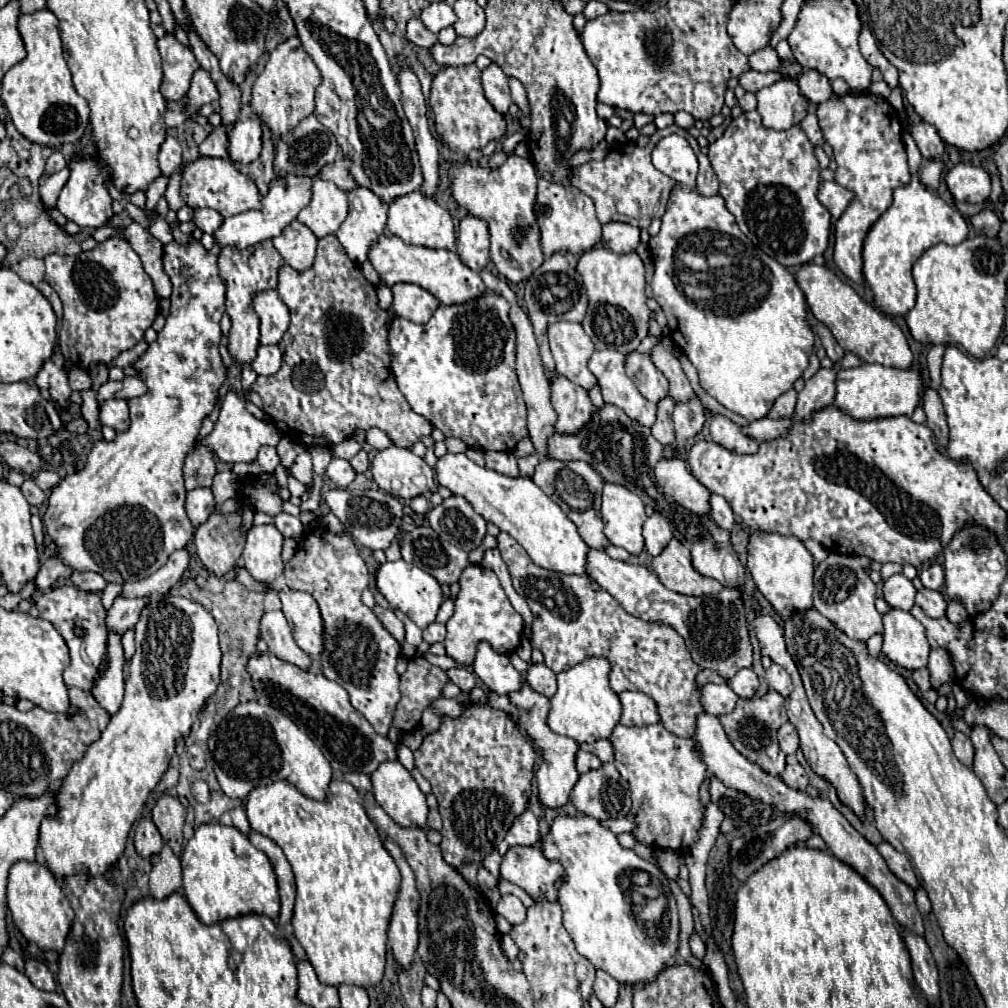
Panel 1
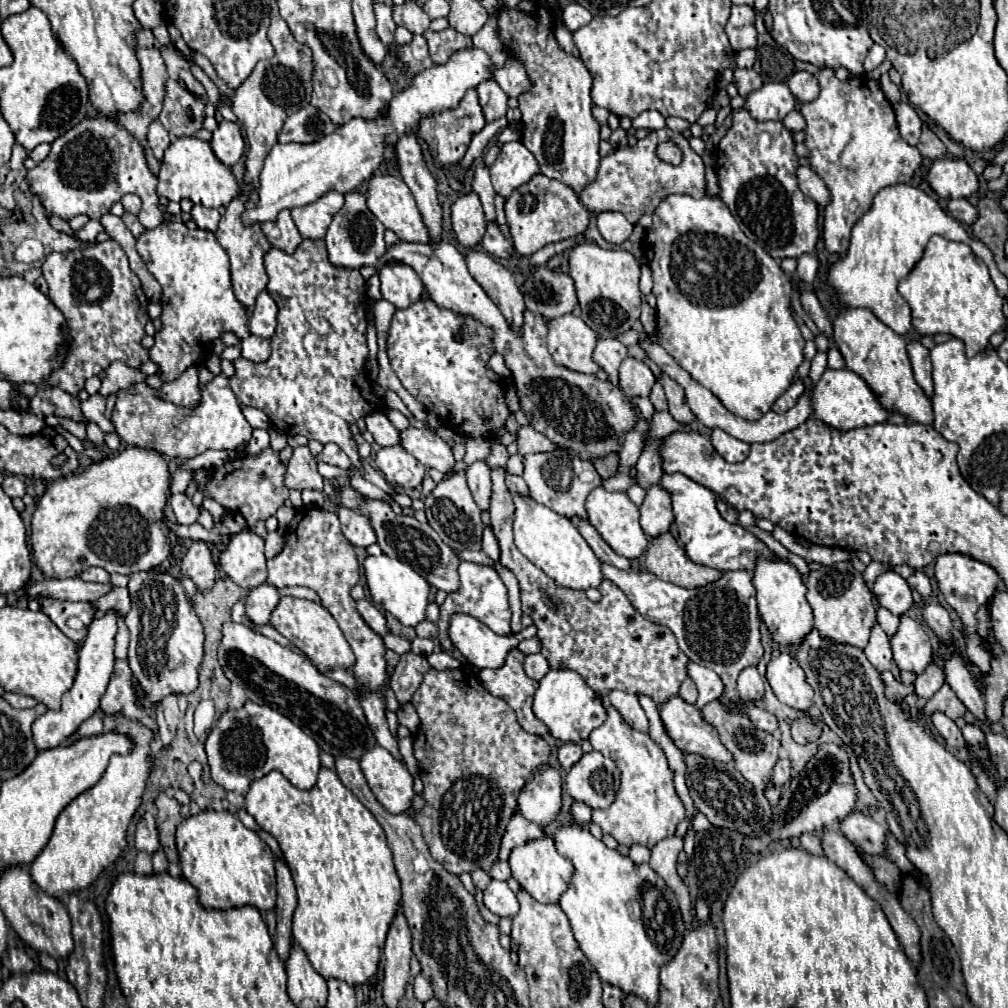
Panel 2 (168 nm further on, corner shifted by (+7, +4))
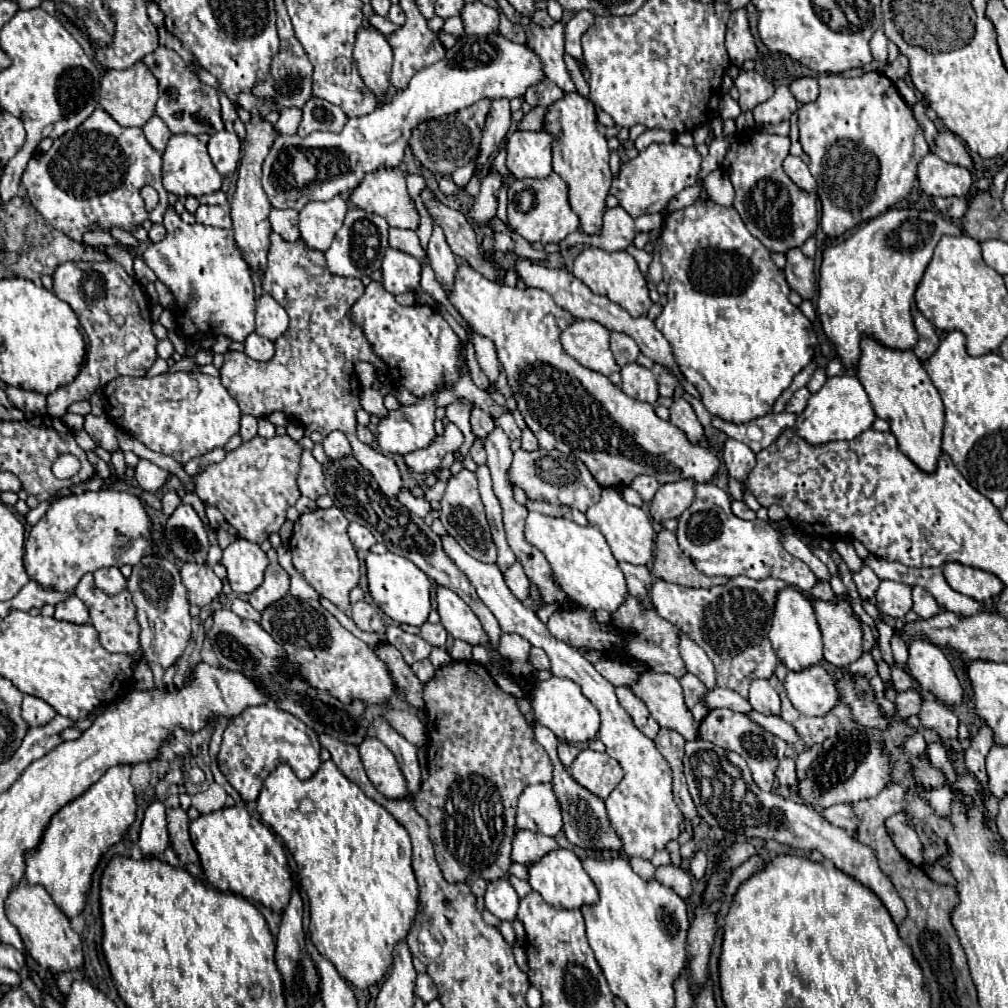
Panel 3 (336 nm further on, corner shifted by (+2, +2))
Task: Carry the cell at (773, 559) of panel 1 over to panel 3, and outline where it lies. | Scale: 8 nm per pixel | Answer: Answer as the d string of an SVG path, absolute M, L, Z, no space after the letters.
M787 586L779 590L777 602L775 602L775 616L771 622L769 640L773 644L773 650L777 658L789 668L789 670L803 670L807 666L817 664L823 658L823 644L821 644L821 630L817 626L817 618L811 606L811 600L803 596L797 588Z

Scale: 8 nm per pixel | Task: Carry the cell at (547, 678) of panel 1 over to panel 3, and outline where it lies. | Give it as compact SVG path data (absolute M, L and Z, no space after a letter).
M531 648L529 662L533 664L535 670L549 670L549 656L541 648Z

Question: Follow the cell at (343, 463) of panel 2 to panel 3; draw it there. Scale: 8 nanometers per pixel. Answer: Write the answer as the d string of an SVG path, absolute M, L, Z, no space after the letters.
M331 432L331 434L323 440L323 448L325 448L325 454L327 454L331 460L345 458L345 456L351 454L349 440L345 438L343 432Z

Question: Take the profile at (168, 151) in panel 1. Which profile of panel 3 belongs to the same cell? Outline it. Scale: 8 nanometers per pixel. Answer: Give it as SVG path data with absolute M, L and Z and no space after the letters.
M151 116L149 122L143 126L143 132L145 132L147 142L149 142L159 154L163 154L167 142L169 142L169 138L171 138L171 132L169 132L169 128L165 126L165 122L161 122L161 118L157 118L157 116Z

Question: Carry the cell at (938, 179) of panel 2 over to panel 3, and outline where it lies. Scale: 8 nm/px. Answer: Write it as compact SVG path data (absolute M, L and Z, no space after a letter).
M927 154L921 160L917 176L919 176L921 190L933 198L937 198L937 196L967 198L971 192L971 186L973 186L973 176L967 168L943 162L935 154Z

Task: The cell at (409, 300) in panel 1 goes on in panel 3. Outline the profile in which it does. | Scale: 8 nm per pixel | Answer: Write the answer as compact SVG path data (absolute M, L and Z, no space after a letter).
M389 248L383 258L383 286L391 294L405 294L419 290L421 262L411 254Z

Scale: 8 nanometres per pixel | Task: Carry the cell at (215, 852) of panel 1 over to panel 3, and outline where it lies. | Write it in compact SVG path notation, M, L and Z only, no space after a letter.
M231 806L203 814L189 826L191 842L199 854L207 882L219 892L235 892L253 904L283 912L291 896L291 872L283 844L259 820L251 818L245 806Z

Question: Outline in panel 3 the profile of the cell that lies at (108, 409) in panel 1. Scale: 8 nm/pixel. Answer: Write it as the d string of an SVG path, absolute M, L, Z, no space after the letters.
M175 372L175 374L159 374L153 378L121 376L105 386L105 394L109 400L109 418L117 428L123 428L127 434L143 442L149 450L167 454L179 464L187 464L197 456L203 456L215 448L223 448L231 436L239 434L241 428L241 410L235 398L225 390L225 386L221 386L219 378L201 372Z

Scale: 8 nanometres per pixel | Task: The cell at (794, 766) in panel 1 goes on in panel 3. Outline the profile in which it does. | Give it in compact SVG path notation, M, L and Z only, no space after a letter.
M783 758L783 760L779 762L777 780L779 780L783 786L791 786L791 784L797 782L797 776L795 776L795 760L793 760L793 758Z

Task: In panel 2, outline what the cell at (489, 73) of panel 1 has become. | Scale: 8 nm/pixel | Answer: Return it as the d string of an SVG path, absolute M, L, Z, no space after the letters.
M486 80L484 84L480 84L480 88L476 88L476 92L480 98L480 106L484 110L486 122L494 122L500 116L506 116L508 96L502 92L496 80Z

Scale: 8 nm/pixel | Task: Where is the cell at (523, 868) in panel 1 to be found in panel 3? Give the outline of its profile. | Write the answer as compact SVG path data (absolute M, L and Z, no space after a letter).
M557 848L549 854L545 854L541 860L527 864L529 870L529 884L535 892L541 894L545 902L557 908L581 908L583 904L595 904L599 900L597 888L589 874L583 870L579 858L563 848Z

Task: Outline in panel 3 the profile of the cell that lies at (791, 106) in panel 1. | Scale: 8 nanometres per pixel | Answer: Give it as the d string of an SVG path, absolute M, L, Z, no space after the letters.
M777 86L775 94L753 108L755 124L779 124L797 112L797 100L787 86Z

